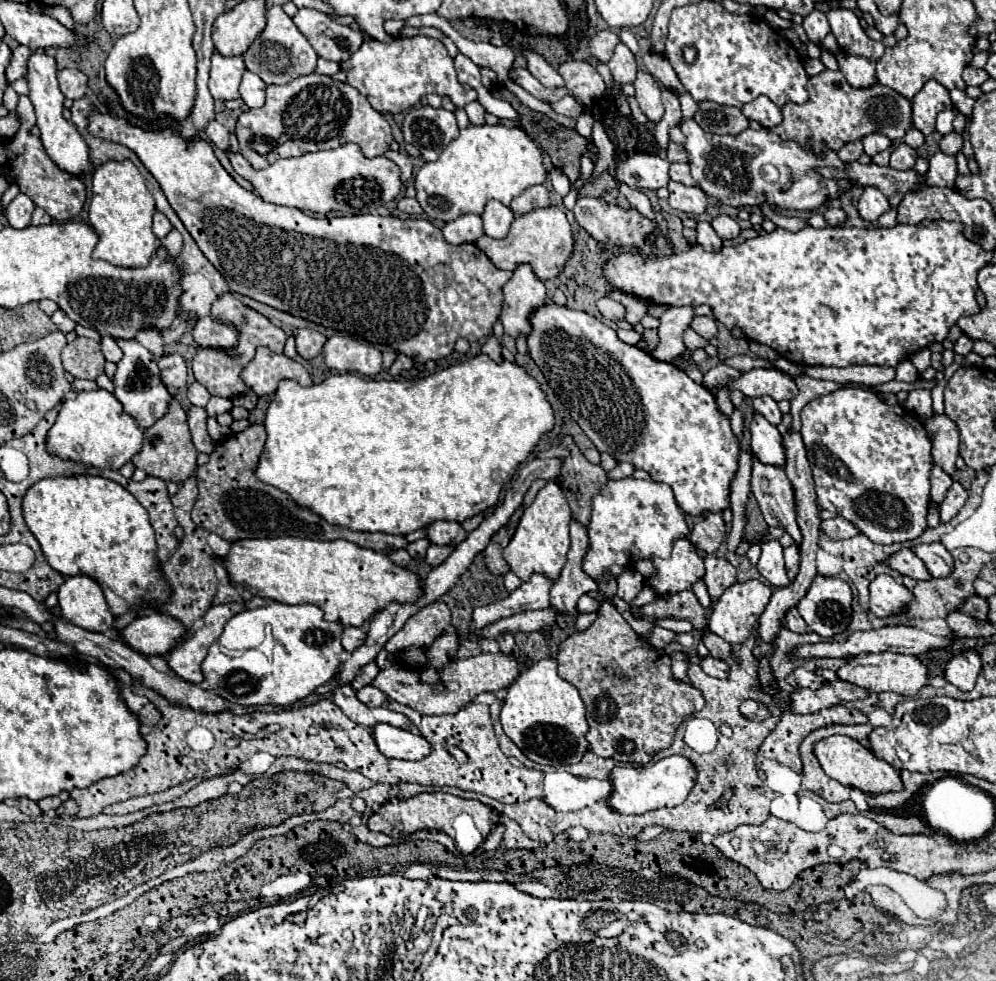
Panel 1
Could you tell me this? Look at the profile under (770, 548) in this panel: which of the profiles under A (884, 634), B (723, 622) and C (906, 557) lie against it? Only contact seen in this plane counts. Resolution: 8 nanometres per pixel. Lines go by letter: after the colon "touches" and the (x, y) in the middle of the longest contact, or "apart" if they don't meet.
A: apart
B: touches (769, 584)
C: apart

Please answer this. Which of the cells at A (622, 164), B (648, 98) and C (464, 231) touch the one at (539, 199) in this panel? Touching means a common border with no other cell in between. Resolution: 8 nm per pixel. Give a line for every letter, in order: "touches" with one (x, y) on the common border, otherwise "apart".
A: apart
B: apart
C: apart

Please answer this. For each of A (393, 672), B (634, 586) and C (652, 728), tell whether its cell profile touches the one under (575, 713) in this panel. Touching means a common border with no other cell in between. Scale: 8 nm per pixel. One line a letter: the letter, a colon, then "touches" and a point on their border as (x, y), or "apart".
A: touches (514, 679)
B: apart
C: touches (580, 698)

